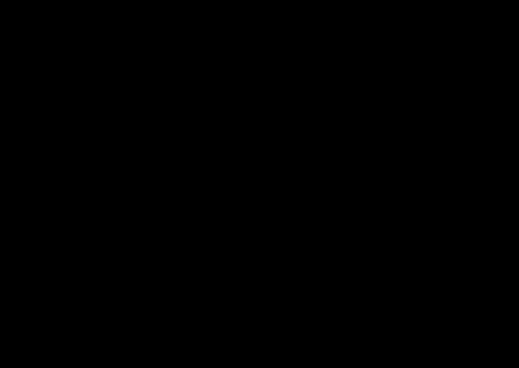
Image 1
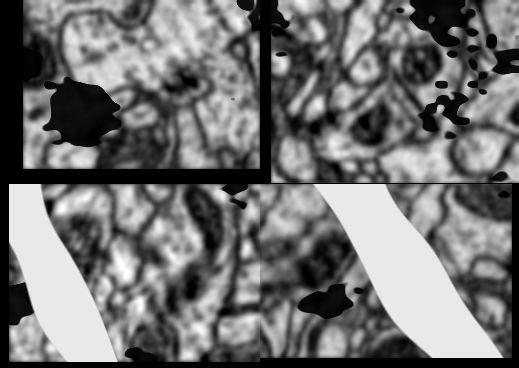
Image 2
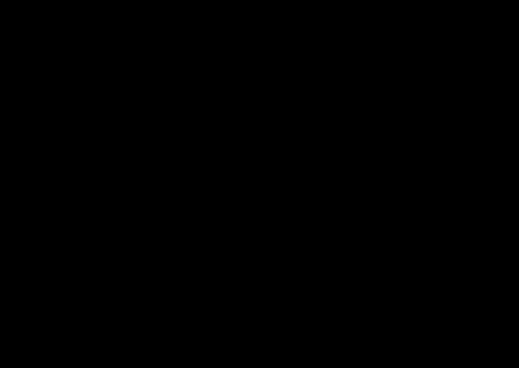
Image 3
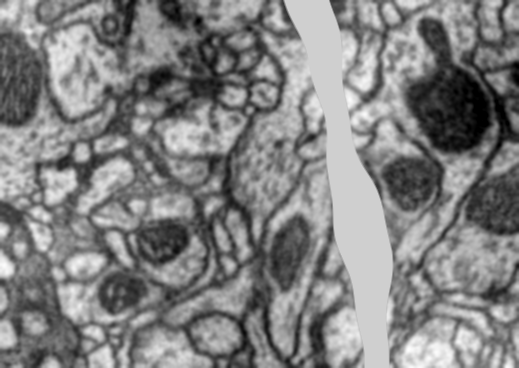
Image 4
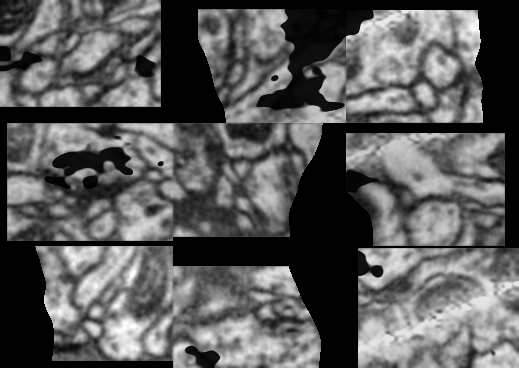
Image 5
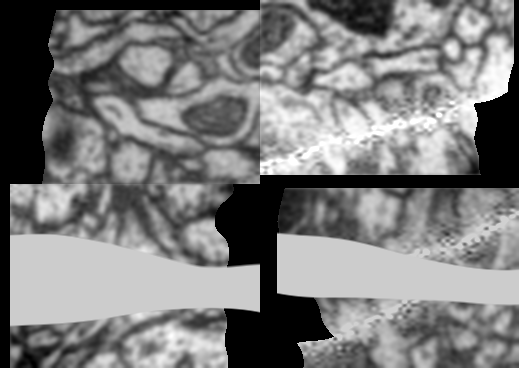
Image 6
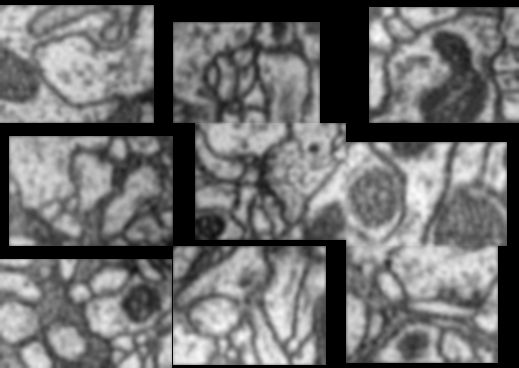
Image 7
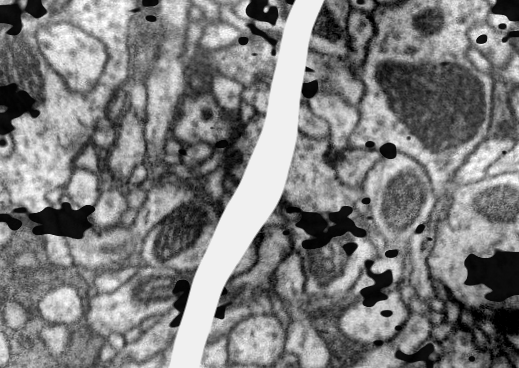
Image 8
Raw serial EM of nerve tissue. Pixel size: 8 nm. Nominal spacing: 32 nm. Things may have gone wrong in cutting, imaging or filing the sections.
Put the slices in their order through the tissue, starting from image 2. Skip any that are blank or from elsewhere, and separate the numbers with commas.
2, 7, 4, 6, 5, 8

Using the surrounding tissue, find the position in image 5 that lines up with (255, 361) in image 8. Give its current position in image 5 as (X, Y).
(410, 232)

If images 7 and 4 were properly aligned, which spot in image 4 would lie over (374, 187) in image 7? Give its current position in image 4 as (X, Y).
(411, 171)

